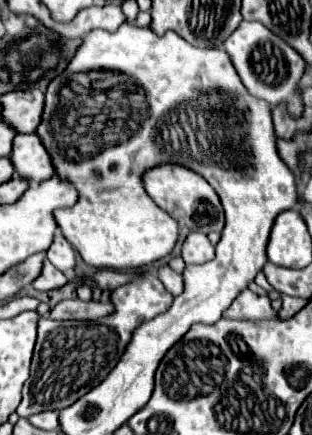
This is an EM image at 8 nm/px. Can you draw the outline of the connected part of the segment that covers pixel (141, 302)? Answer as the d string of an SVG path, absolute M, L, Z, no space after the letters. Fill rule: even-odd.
M140 272L130 282L114 288L110 292L110 302L114 312L98 320L56 322L50 318L40 318L38 340L30 368L32 376L28 378L28 384L24 384L22 402L16 410L18 416L28 418L44 410L68 408L86 392L96 388L118 364L120 356L132 340L134 330L142 322L164 314L172 306L172 294L154 274Z

